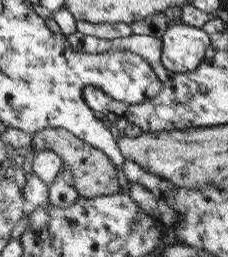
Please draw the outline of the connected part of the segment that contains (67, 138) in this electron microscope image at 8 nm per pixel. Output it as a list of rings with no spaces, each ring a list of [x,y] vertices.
[[[55,127],[43,128],[32,134],[32,142],[36,151],[40,149],[51,150],[58,154],[71,171],[73,177],[72,187],[78,196],[83,198],[95,198],[95,196],[107,196],[117,192],[117,188],[122,184],[121,177],[114,170],[111,160],[105,156],[101,150],[89,146],[87,142],[79,140],[66,130]]]

